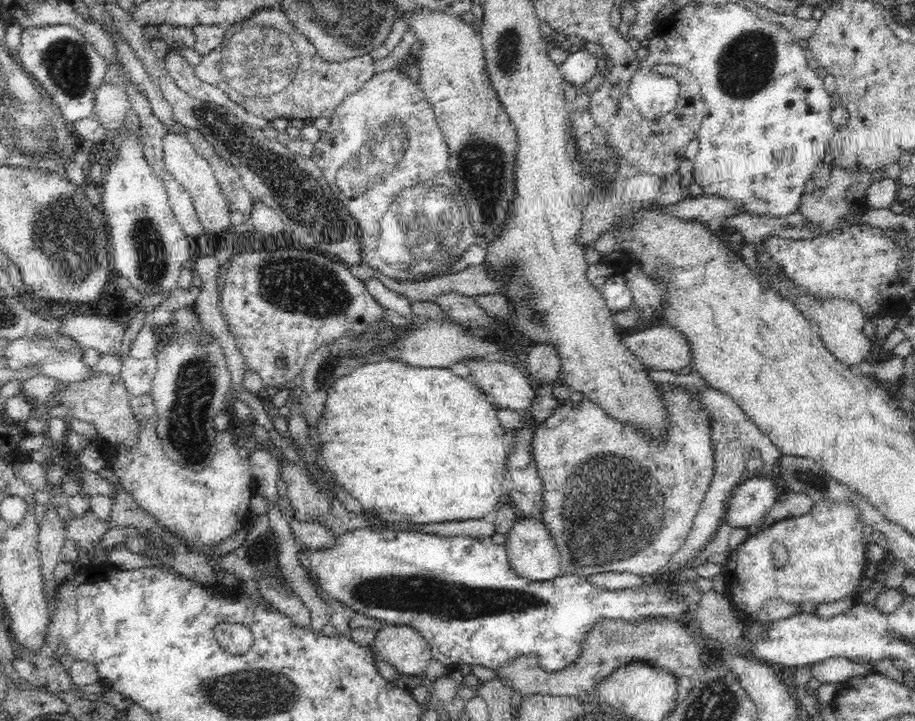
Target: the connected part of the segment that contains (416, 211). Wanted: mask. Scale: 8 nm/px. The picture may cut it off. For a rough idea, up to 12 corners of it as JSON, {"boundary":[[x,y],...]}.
{"boundary":[[399,65],[311,160],[363,264],[446,274],[474,244],[426,93]]}

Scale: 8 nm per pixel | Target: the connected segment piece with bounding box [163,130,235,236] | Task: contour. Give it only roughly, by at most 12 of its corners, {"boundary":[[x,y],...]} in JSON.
{"boundary":[[168,132],[166,171],[190,191],[200,224],[234,225],[208,162],[187,138]]}

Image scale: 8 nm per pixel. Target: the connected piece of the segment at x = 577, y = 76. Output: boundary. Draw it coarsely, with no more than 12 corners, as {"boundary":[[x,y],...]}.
{"boundary":[[584,47],[559,66],[563,80],[583,86],[598,59]]}

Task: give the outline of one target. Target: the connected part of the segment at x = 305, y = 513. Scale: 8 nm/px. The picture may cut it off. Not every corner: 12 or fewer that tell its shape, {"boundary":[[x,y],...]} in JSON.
{"boundary":[[276,459],[296,519],[314,522],[332,502],[305,468]]}

